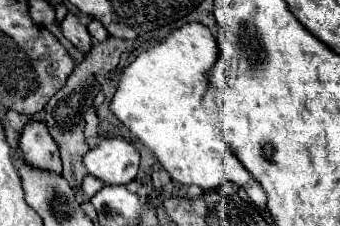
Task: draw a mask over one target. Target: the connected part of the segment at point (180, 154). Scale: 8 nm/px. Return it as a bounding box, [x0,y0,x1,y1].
[109,23,265,207]

